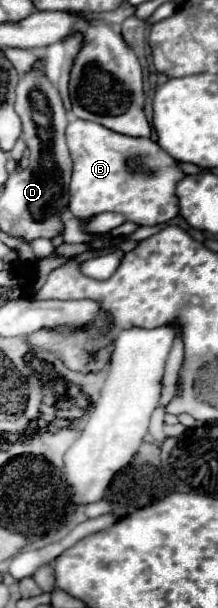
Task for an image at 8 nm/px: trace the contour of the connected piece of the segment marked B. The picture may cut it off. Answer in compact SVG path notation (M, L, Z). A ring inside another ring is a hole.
M73 119L67 125L67 145L69 145L69 153L73 157L69 209L77 219L87 219L95 213L113 211L113 213L125 215L127 221L133 221L137 225L159 225L159 223L167 223L179 215L179 199L175 195L175 187L185 177L185 173L181 171L179 161L173 159L167 151L163 151L153 139L135 139L135 137L115 133L93 121ZM131 157L141 157L141 161L143 161L143 165L137 171L133 171L129 167Z

